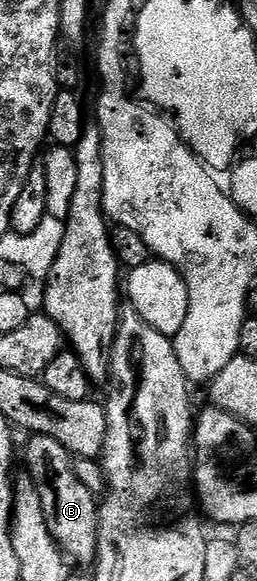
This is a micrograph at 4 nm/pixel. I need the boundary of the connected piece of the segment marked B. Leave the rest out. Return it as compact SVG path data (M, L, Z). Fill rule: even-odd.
M29 435L29 444L25 447L25 463L27 474L35 481L35 489L39 489L39 497L43 501L43 513L47 513L47 525L49 531L55 537L58 547L70 560L77 563L92 564L97 557L97 516L99 514L98 496L83 481L79 481L74 456L69 454L55 437L43 437L42 435Z

